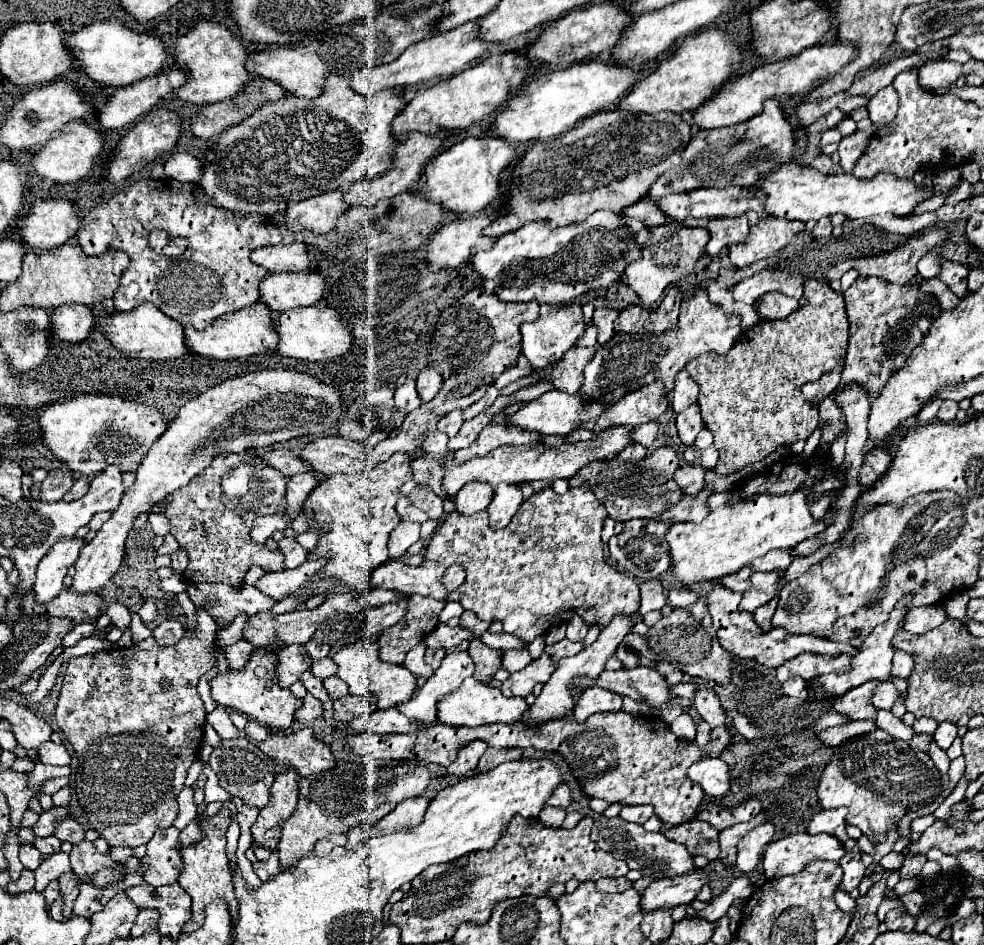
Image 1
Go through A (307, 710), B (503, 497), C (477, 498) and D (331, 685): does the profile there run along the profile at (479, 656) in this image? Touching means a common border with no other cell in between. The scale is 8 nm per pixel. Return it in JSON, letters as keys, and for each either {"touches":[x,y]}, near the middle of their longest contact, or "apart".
{"A":"apart","B":"apart","C":"apart","D":"apart"}

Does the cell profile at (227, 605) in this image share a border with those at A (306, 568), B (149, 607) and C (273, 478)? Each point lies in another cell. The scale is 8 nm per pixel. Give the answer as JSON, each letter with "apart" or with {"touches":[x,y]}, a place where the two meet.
{"A":{"touches":[266,593]},"B":"apart","C":{"touches":[216,583]}}

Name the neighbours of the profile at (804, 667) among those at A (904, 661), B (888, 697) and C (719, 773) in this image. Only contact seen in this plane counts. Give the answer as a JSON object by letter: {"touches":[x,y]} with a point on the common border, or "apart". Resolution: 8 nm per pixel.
{"A":"apart","B":"apart","C":"apart"}

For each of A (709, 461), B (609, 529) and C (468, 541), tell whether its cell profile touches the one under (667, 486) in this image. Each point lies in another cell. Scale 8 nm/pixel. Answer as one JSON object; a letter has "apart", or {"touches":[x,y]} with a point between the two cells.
{"A":"apart","B":{"touches":[615,518]},"C":{"touches":[594,494]}}

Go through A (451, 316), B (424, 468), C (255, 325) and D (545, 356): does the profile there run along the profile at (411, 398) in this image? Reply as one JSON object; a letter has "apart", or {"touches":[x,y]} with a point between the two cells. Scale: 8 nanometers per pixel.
{"A":{"touches":[415,408]},"B":"apart","C":"apart","D":"apart"}

